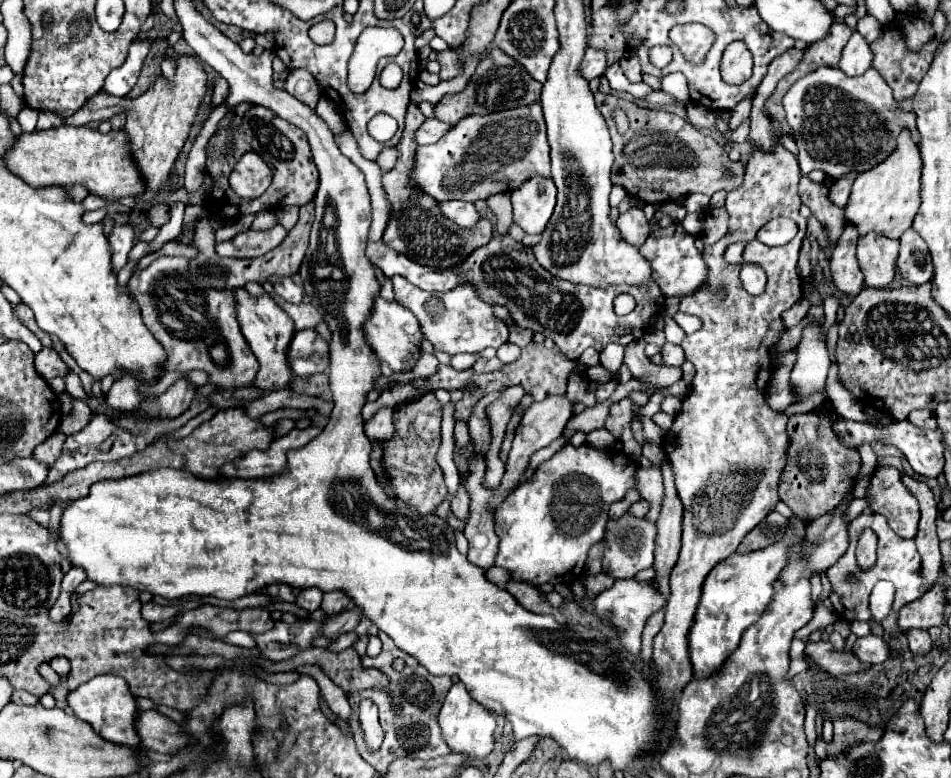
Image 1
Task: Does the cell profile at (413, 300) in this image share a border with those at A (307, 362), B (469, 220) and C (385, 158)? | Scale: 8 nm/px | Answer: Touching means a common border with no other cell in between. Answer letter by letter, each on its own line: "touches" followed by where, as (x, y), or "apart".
A: apart
B: apart
C: apart

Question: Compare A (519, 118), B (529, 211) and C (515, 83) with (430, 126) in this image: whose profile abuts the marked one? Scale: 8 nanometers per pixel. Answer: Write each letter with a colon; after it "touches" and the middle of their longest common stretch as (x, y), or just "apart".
A: touches (439, 139)
B: apart
C: touches (443, 121)

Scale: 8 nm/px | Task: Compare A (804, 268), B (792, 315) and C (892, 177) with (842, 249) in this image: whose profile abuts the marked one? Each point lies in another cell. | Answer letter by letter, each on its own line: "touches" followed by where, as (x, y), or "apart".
A: apart
B: apart
C: touches (855, 228)

